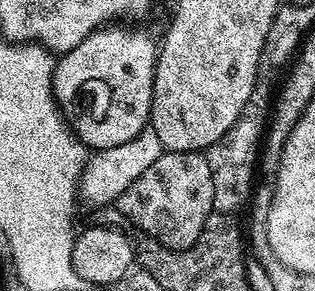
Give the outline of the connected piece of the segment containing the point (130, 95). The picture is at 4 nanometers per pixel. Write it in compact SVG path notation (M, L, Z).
M101 27L95 33L91 33L78 47L68 50L56 61L56 70L52 73L52 95L56 98L60 112L64 115L64 120L68 122L73 134L79 137L91 150L99 151L118 147L122 143L130 143L139 133L145 132L149 128L152 115L152 96L156 91L156 69L158 66L158 41L151 37L144 29L112 29L116 27Z

